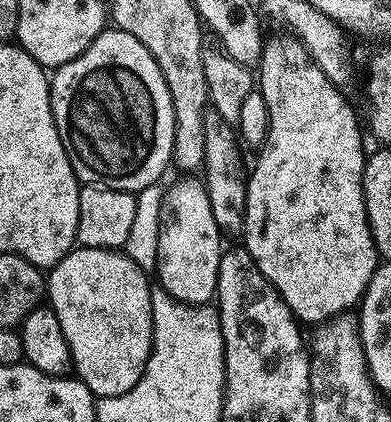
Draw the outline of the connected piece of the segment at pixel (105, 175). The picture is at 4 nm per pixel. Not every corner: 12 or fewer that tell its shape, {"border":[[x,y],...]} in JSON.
{"border":[[105,29],[55,68],[81,184],[138,193],[177,118],[138,37]]}

